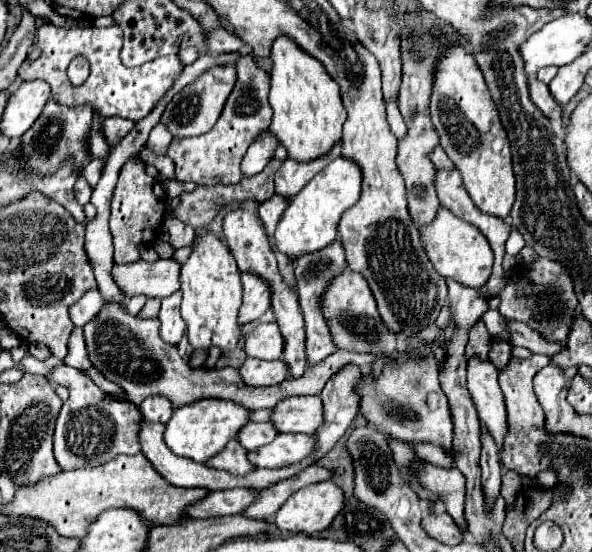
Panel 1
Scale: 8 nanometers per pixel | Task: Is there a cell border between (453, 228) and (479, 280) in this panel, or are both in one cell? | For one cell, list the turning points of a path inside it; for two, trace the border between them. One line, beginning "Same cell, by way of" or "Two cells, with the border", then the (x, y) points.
Same cell, by way of (467, 254)

